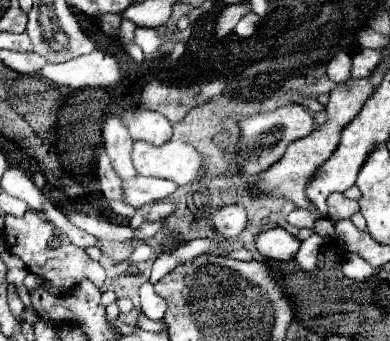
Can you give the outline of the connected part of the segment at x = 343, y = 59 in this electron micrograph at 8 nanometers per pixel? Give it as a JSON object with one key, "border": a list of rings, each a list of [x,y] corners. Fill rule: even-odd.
{"border":[[[336,52],[334,58],[328,62],[328,76],[330,80],[334,80],[336,84],[342,84],[344,80],[348,80],[350,76],[350,68],[352,68],[352,58],[346,52]]]}

